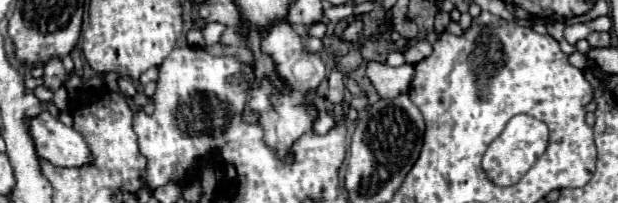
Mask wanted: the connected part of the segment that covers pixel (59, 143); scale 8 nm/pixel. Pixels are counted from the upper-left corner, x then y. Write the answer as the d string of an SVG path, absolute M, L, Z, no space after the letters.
M49 111L29 121L29 133L39 157L59 167L85 167L93 163L93 153L79 131L63 125Z

